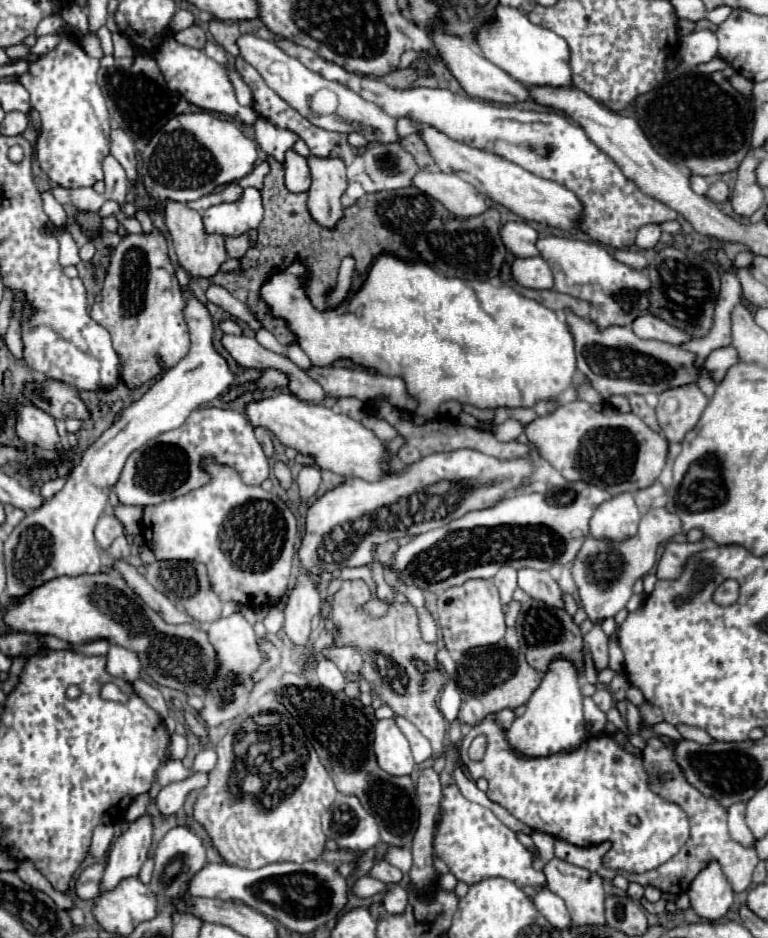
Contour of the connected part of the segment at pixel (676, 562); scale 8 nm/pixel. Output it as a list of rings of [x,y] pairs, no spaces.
[[[669,542],[661,554],[661,560],[657,564],[657,578],[663,578],[663,580],[677,580],[681,574],[683,574],[683,568],[685,568],[685,562],[689,556],[697,554],[697,552],[703,552],[705,550],[705,544],[703,542],[695,542],[695,544],[689,544],[689,542]]]

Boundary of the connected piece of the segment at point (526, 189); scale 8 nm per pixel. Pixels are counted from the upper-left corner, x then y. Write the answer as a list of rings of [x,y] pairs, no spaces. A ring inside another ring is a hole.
[[[415,122],[415,126],[417,126],[417,132],[419,132],[421,140],[425,142],[429,154],[433,156],[435,164],[441,168],[441,172],[453,172],[453,174],[461,176],[463,180],[469,180],[469,184],[473,184],[487,198],[509,208],[511,212],[515,212],[517,216],[521,216],[525,220],[549,224],[549,226],[571,230],[571,232],[575,230],[575,222],[579,220],[579,214],[581,214],[581,202],[577,200],[577,196],[573,196],[573,192],[569,192],[561,184],[533,176],[525,168],[521,168],[497,154],[473,148],[461,140],[453,140],[429,124]]]

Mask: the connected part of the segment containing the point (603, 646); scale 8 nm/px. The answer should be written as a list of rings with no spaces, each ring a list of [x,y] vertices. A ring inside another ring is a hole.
[[[595,624],[595,626],[591,628],[591,632],[587,632],[587,634],[583,636],[583,640],[585,640],[585,646],[587,646],[593,662],[595,662],[595,668],[597,668],[599,672],[605,670],[605,668],[607,668],[607,662],[609,662],[609,656],[607,656],[609,638],[607,638],[607,634],[601,630],[599,624]]]

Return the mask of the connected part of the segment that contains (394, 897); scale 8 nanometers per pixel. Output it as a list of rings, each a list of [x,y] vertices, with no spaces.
[[[389,884],[389,892],[385,892],[383,906],[389,914],[405,914],[409,902],[409,894],[401,884]]]

